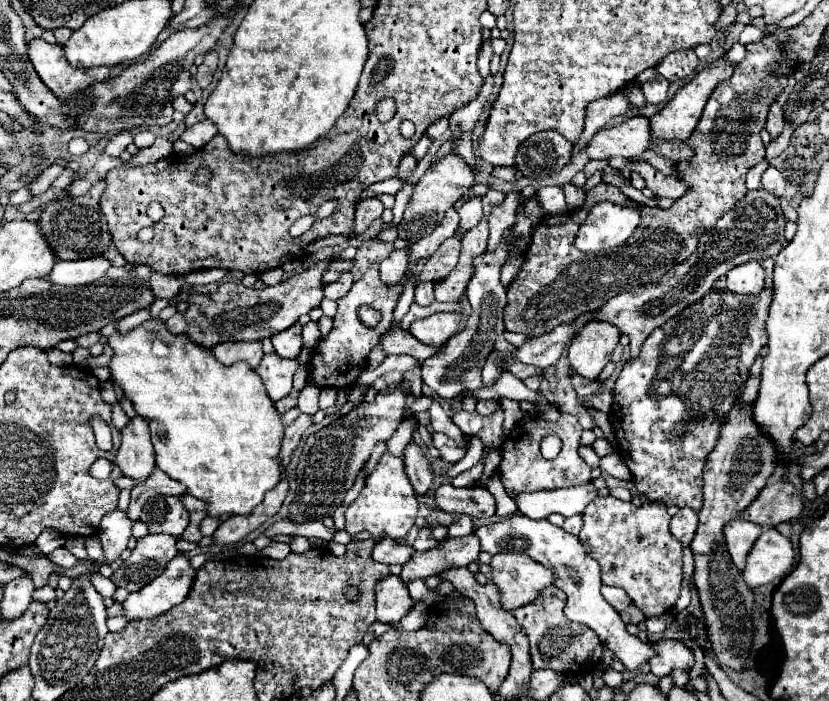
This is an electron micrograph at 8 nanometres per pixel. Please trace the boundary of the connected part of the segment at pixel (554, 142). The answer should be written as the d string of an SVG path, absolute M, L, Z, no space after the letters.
M543 131L531 135L519 145L515 167L529 179L545 179L561 171L569 163L573 143L557 131Z

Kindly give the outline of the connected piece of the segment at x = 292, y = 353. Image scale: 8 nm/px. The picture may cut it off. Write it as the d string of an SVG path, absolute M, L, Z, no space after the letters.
M295 323L291 325L291 329L277 333L275 337L271 337L273 345L275 345L275 353L285 357L285 359L293 359L299 355L303 343L301 343L301 325Z

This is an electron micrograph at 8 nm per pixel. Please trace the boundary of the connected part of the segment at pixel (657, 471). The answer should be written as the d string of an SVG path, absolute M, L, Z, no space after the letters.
M765 259L763 269L765 289L759 295L751 297L711 289L701 301L689 305L675 319L655 329L643 343L639 357L629 359L619 373L617 385L613 389L613 407L609 419L615 429L617 449L633 475L635 489L649 501L675 503L677 507L691 507L695 511L703 507L701 473L705 459L717 445L719 427L743 391L755 357L759 355L761 347L767 345L765 319L773 295L773 259Z

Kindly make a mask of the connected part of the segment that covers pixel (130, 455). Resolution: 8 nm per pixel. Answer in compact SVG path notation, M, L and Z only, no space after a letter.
M135 417L121 433L123 441L117 451L117 465L123 471L123 477L131 477L135 485L141 485L155 469L149 423L141 417Z

